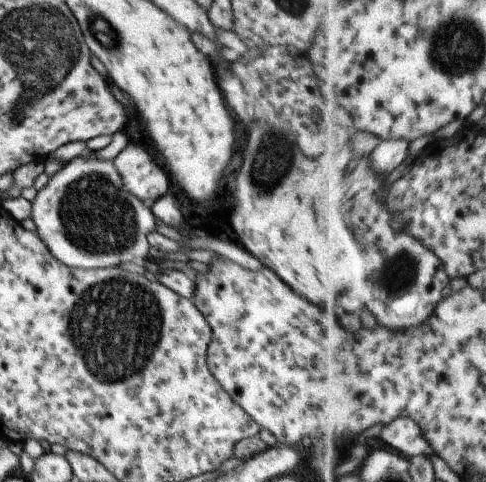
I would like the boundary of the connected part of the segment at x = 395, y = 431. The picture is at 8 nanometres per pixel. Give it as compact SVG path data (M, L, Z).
M401 417L391 425L385 425L380 436L389 446L409 458L419 455L438 454L432 442L425 438L425 433L418 421L411 417Z

